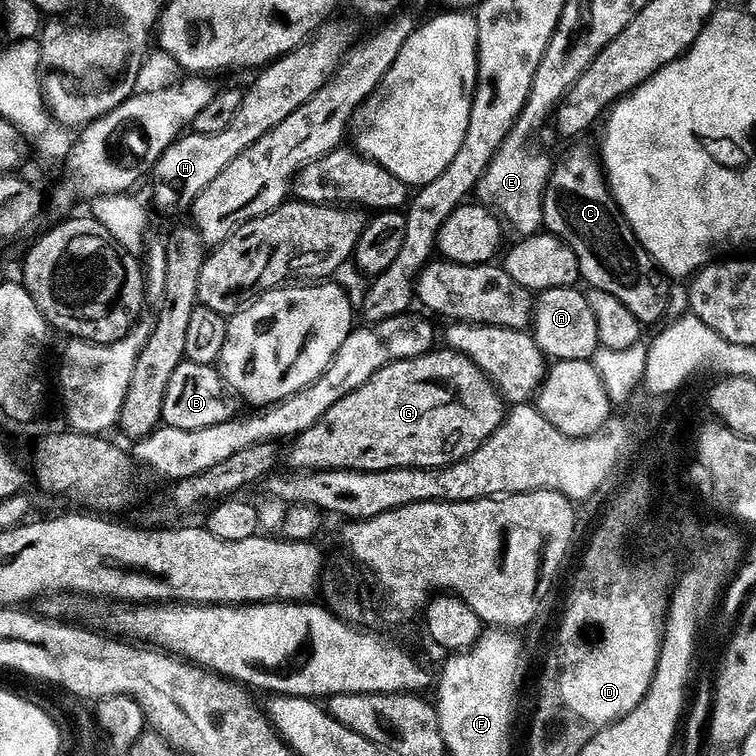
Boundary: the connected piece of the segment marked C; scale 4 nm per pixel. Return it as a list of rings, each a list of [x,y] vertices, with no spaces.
[[[572,148],[565,154],[564,160],[555,161],[552,177],[548,180],[548,188],[544,191],[544,228],[553,236],[557,236],[580,259],[580,275],[583,283],[589,289],[606,294],[614,294],[634,318],[638,318],[641,326],[656,324],[663,317],[667,317],[669,285],[666,277],[656,263],[652,261],[652,255],[640,245],[634,230],[624,221],[624,215],[616,206],[616,200],[608,191],[608,182],[604,175],[604,169],[597,157],[588,148]]]

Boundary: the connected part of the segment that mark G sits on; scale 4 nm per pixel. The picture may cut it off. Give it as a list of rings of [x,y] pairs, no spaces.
[[[433,350],[427,352],[425,356],[415,356],[409,360],[395,360],[382,370],[378,370],[378,374],[374,374],[374,378],[370,378],[370,382],[366,382],[366,386],[358,386],[358,390],[354,390],[354,394],[346,394],[346,398],[342,398],[342,402],[338,402],[338,406],[330,406],[330,410],[326,410],[326,414],[318,423],[310,426],[310,430],[306,430],[301,436],[295,437],[291,441],[292,449],[288,452],[288,460],[296,467],[293,469],[300,472],[333,472],[334,470],[378,472],[394,471],[395,468],[444,468],[462,462],[478,451],[503,423],[506,415],[504,399],[500,397],[499,390],[492,385],[487,374],[478,366],[474,366],[474,362],[470,362],[470,358],[451,350],[443,351]]]

